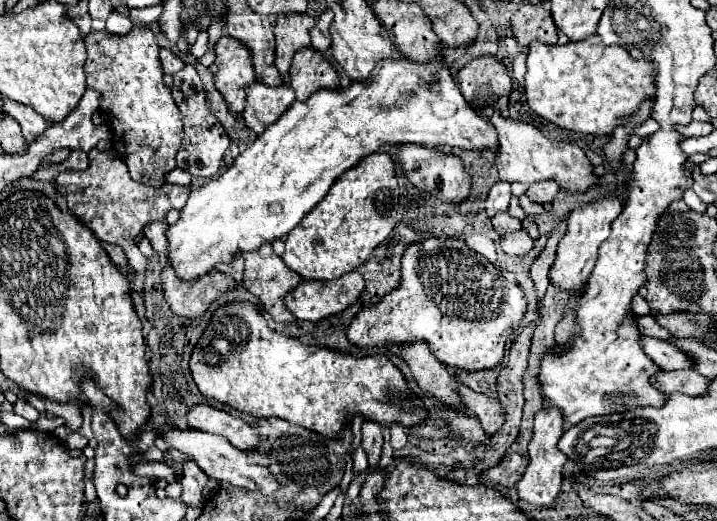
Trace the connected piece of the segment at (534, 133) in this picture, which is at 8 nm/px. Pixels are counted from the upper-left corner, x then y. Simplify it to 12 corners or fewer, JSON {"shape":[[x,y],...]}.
{"shape":[[489,118],[495,166],[507,182],[597,184],[585,152],[539,128]]}

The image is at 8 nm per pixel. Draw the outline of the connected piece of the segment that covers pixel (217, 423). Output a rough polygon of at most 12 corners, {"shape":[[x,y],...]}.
{"shape":[[193,406],[195,430],[225,436],[239,450],[253,450],[257,428],[229,412]]}

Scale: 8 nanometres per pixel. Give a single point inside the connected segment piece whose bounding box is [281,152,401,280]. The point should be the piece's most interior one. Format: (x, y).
(361, 209)

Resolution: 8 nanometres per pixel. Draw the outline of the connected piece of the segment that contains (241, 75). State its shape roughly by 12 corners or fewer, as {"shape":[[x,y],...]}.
{"shape":[[239,40],[215,44],[215,86],[229,110],[245,108],[255,80],[251,52]]}

